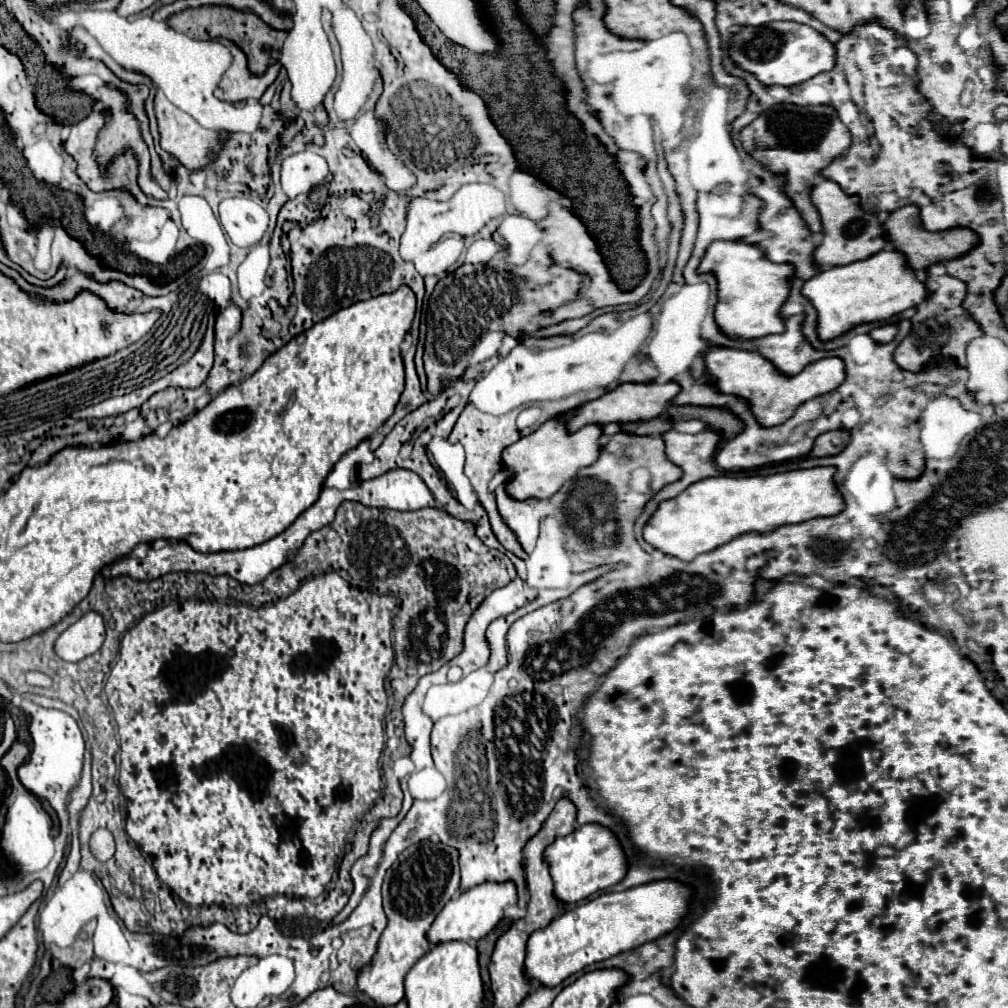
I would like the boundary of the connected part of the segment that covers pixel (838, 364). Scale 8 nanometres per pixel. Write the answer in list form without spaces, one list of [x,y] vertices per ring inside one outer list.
[[[734,347],[710,349],[706,355],[706,367],[710,375],[716,377],[714,387],[722,393],[734,393],[734,395],[748,399],[752,403],[756,419],[766,427],[784,423],[786,419],[794,415],[794,411],[802,403],[818,395],[824,395],[828,391],[834,391],[846,379],[844,361],[840,357],[826,357],[826,359],[814,361],[806,365],[800,373],[788,377],[780,373],[772,365],[772,361],[768,361],[766,357],[760,357],[758,351],[744,351],[744,349],[734,349]]]

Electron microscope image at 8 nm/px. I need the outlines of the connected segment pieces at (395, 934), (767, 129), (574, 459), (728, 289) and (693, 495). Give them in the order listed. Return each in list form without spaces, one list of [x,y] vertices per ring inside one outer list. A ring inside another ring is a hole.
[[[426,839],[402,851],[386,871],[382,895],[388,927],[380,937],[374,963],[364,967],[358,975],[358,989],[378,1005],[396,1005],[404,999],[404,975],[420,957],[430,951],[432,943],[428,941],[428,929],[432,927],[432,921],[440,909],[444,909],[444,905],[460,889],[458,857],[458,849]]]
[[[776,105],[742,131],[742,145],[766,169],[784,173],[788,177],[786,193],[790,199],[794,199],[796,209],[802,213],[812,233],[818,237],[820,213],[816,213],[816,205],[812,205],[808,189],[812,189],[816,175],[820,175],[824,167],[828,167],[836,157],[844,155],[852,145],[852,135],[840,117],[836,117],[832,105]]]
[[[552,417],[544,425],[540,425],[534,433],[524,435],[514,445],[504,449],[502,461],[506,463],[506,467],[514,471],[512,481],[508,483],[508,493],[514,499],[528,499],[528,497],[548,499],[582,467],[592,465],[600,457],[602,425],[584,425],[576,433],[568,433],[564,425],[568,423],[562,421],[560,417]]]
[[[714,241],[708,247],[698,267],[698,273],[708,273],[708,271],[714,271],[718,275],[720,291],[718,291],[718,305],[716,305],[716,323],[722,331],[738,339],[756,339],[756,337],[784,331],[784,319],[780,317],[780,309],[790,293],[792,265],[772,263],[768,261],[768,257],[764,257],[764,253],[760,253],[760,249],[756,249],[756,245],[750,245],[744,241]]]
[[[812,467],[812,469],[796,469],[796,471],[784,471],[776,475],[754,475],[754,477],[708,477],[694,485],[690,485],[686,491],[682,491],[678,497],[664,501],[660,509],[652,515],[648,525],[644,527],[644,539],[656,547],[658,551],[666,555],[674,555],[682,561],[692,561],[700,553],[708,553],[718,549],[720,545],[728,543],[730,539],[744,535],[744,533],[764,533],[772,531],[782,525],[790,523],[802,523],[814,517],[832,517],[844,511],[844,497],[840,495],[836,483],[834,483],[836,467]]]

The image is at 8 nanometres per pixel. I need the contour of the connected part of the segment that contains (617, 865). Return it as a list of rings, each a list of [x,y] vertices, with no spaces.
[[[588,823],[576,827],[572,835],[558,837],[544,851],[544,859],[550,865],[550,875],[554,879],[554,895],[564,903],[576,903],[590,897],[596,891],[604,891],[620,883],[628,873],[628,859],[620,839],[610,827]]]

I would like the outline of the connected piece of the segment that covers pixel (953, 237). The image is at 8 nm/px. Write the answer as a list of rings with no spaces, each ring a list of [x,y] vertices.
[[[906,205],[890,213],[890,217],[884,223],[884,229],[888,233],[888,241],[892,241],[896,249],[900,249],[908,257],[908,263],[912,265],[916,275],[924,273],[934,263],[960,257],[964,249],[974,249],[980,243],[978,235],[968,227],[952,227],[940,233],[924,233],[924,229],[920,229],[920,209],[916,209],[916,205]]]

